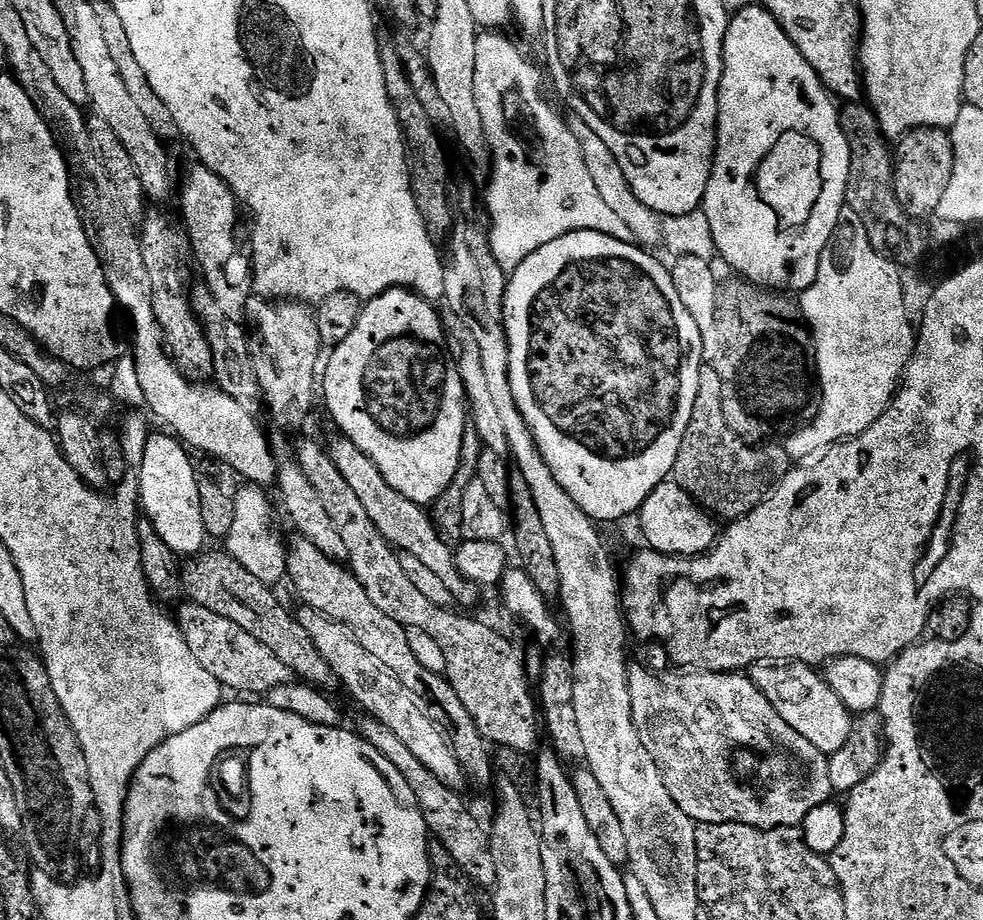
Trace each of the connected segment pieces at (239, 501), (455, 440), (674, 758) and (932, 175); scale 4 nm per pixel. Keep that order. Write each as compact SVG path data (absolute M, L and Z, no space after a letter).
M245 483L237 487L234 526L230 526L230 534L226 538L226 551L250 574L254 574L254 578L269 586L276 586L280 579L285 579L288 562L285 545L280 545L272 537L272 504L264 492L267 491L258 484Z
M391 288L386 290L382 295L374 297L361 307L358 322L352 327L350 334L346 334L346 338L342 343L331 349L329 356L332 357L329 358L328 365L326 365L326 360L322 368L322 396L324 392L324 404L328 407L333 422L344 431L341 433L346 439L354 442L354 446L358 446L358 450L362 450L362 454L366 454L370 458L370 462L374 462L374 466L378 466L382 478L386 478L386 482L390 482L390 486L394 486L394 490L398 490L398 494L410 498L410 502L421 506L433 505L435 500L453 482L455 470L458 469L463 430L469 427L470 424L470 416L466 411L466 397L464 383L460 377L460 369L455 363L448 364L448 356L444 353L449 344L446 339L446 328L442 323L442 316L440 320L439 314L432 308L435 307L429 301L423 300L419 294L409 289Z
M632 666L628 669L628 685L634 722L642 742L656 759L658 770L664 774L666 790L670 790L670 798L678 802L678 806L691 820L696 824L745 824L755 828L794 828L803 825L806 814L810 814L814 806L822 806L833 799L834 789L830 782L829 757L822 750L818 750L814 742L806 742L806 738L802 738L802 734L798 734L798 730L790 726L790 722L782 719L782 714L774 710L766 694L762 694L762 690L752 681L751 675L699 670L688 670L685 673L685 676L679 676L676 672L668 672L665 676L655 676L648 668Z
M913 128L911 132L904 133L903 136L899 137L898 143L894 148L894 167L892 173L894 174L894 190L896 191L896 197L898 202L902 202L902 210L906 210L906 214L910 214L915 220L924 222L927 221L927 216L930 218L936 216L938 206L942 202L942 194L946 194L946 186L950 182L952 177L952 141L949 133L942 128Z

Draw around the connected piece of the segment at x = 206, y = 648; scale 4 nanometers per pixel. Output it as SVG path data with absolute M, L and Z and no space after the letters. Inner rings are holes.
M191 602L181 603L179 608L178 627L190 646L190 654L194 654L194 658L198 658L198 666L202 666L206 674L214 674L216 681L225 689L249 692L252 695L249 697L260 698L274 690L274 686L293 683L293 674L286 664L278 662L278 658L274 658L258 638L246 634L238 622L230 622L230 618L222 618L222 614L214 614L214 610L206 610L206 606Z

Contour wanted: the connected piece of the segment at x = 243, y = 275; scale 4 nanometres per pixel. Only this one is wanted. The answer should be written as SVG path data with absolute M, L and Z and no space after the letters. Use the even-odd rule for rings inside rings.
M195 166L196 168L192 168L188 173L184 176L184 185L179 185L178 188L178 196L180 192L180 212L184 215L184 221L182 221L182 227L185 232L188 234L188 240L192 243L192 255L191 259L194 261L195 267L198 269L200 267L200 272L202 275L202 282L205 284L210 290L210 294L214 294L214 299L218 302L219 309L222 310L222 314L226 314L226 318L230 320L230 322L234 322L235 324L240 324L241 321L247 317L248 314L248 302L253 299L254 289L252 286L252 261L246 255L244 257L244 252L240 249L240 244L236 241L236 208L238 209L238 201L235 196L233 196L232 191L227 188L224 183L222 183L217 176L212 173L208 168L203 166Z

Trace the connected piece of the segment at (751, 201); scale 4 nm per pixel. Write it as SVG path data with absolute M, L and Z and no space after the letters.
M763 6L741 8L728 21L715 130L716 149L712 157L712 173L710 182L706 186L702 211L706 214L706 218L710 218L716 256L724 259L736 271L733 273L737 277L747 280L750 284L757 284L760 288L775 290L781 294L799 294L806 291L814 282L814 278L818 278L820 255L824 253L824 248L834 234L834 226L838 222L840 211L846 206L844 195L848 189L850 174L850 146L846 142L846 136L842 134L838 108L833 97L810 66L810 62L802 58L802 54L794 46L794 42L790 42L780 23Z

